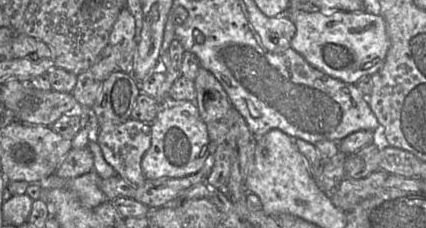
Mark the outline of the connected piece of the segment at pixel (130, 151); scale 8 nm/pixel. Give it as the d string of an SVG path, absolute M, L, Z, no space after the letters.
M129 118L120 124L102 124L97 143L119 176L137 187L145 183L141 161L151 145L151 123Z

